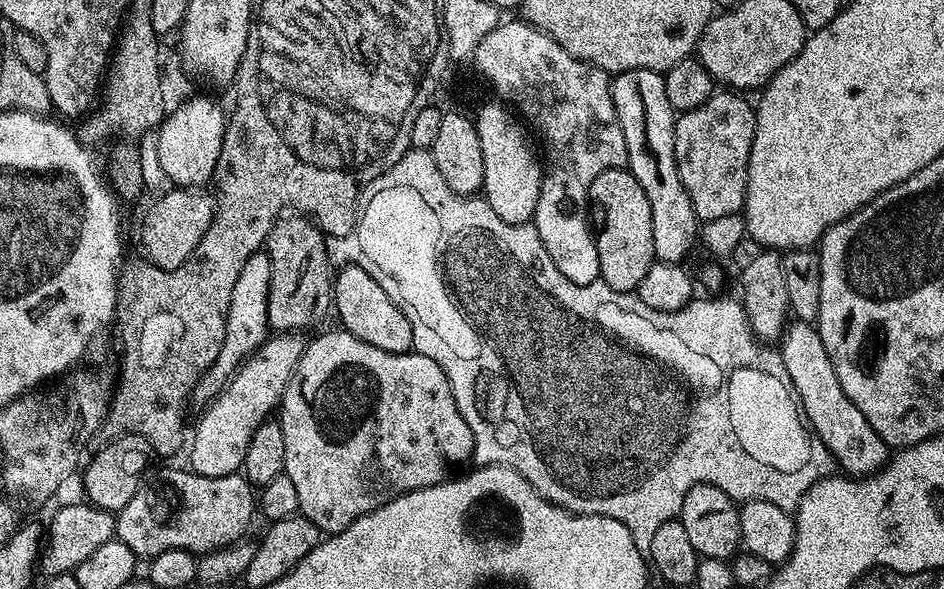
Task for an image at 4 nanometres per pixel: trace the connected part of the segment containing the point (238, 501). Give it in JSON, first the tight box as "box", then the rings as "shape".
{"box":[115,468,254,556],"shape":[[[164,468],[161,472],[153,471],[152,480],[145,479],[140,489],[122,506],[122,510],[115,513],[115,539],[122,541],[135,556],[157,556],[166,550],[181,548],[193,554],[213,552],[226,544],[232,544],[241,539],[248,528],[248,523],[254,516],[254,488],[242,474],[219,476],[210,478],[200,476],[191,470],[183,472],[180,468]]]}

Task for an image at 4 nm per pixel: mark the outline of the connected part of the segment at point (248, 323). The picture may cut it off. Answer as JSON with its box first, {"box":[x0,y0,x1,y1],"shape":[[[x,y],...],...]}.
{"box":[203,251,270,390],"shape":[[[267,251],[256,252],[238,274],[238,282],[234,282],[234,294],[230,294],[230,310],[228,311],[228,329],[222,350],[212,364],[212,369],[205,374],[203,383],[209,384],[212,390],[224,387],[232,378],[232,373],[244,363],[245,358],[263,344],[270,335],[268,327],[268,287],[270,286],[270,258]]]}

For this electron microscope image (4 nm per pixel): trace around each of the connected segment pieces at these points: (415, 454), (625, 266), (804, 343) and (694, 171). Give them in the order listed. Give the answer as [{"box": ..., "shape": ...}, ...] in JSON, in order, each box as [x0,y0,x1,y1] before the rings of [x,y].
[{"box":[278,330,474,534],"shape":[[[343,330],[324,332],[321,336],[316,336],[313,340],[309,339],[305,343],[302,358],[286,386],[284,397],[280,399],[278,419],[282,426],[282,434],[286,438],[284,475],[290,478],[290,482],[294,482],[294,487],[298,490],[299,515],[314,522],[314,526],[318,526],[321,533],[324,534],[335,534],[346,530],[358,518],[386,506],[386,502],[390,502],[402,494],[438,486],[457,471],[455,468],[459,464],[469,463],[474,450],[474,438],[470,426],[466,426],[466,422],[454,402],[450,382],[446,378],[442,366],[438,366],[438,362],[434,362],[434,358],[426,358],[421,352],[415,350],[411,352],[378,350],[378,346],[370,346],[366,342],[354,338],[354,334]]]},{"box":[590,167,657,293],"shape":[[[627,167],[602,170],[590,186],[590,197],[604,207],[604,225],[595,233],[600,279],[610,290],[635,293],[642,278],[646,278],[646,270],[657,263],[650,198],[646,198],[646,190],[638,186],[638,178]]]},{"box":[778,320,890,478],"shape":[[[806,320],[789,323],[779,341],[778,351],[786,366],[786,374],[790,374],[792,391],[796,394],[804,419],[823,451],[825,448],[836,459],[840,467],[837,469],[849,478],[881,471],[890,459],[888,444],[874,434],[874,426],[862,418],[862,410],[858,410],[858,406],[846,398],[846,390],[842,390],[838,374],[834,374],[830,354],[826,354],[819,330]]]},{"box":[674,90,756,222],"shape":[[[716,90],[710,99],[702,102],[702,106],[698,106],[698,110],[681,112],[676,116],[674,158],[678,166],[678,178],[682,178],[682,186],[686,194],[690,194],[694,214],[700,222],[740,212],[744,207],[744,199],[748,193],[750,146],[754,142],[756,129],[756,109],[740,96],[743,95],[732,90]]]}]

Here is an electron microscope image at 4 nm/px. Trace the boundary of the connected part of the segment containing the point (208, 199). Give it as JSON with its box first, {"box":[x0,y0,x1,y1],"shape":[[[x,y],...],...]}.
{"box":[140,186,217,272],"shape":[[[174,186],[165,196],[156,196],[144,216],[144,225],[140,228],[140,240],[144,243],[144,252],[149,261],[165,272],[173,272],[182,262],[191,260],[194,250],[210,229],[215,218],[217,197],[203,187],[182,188]]]}

